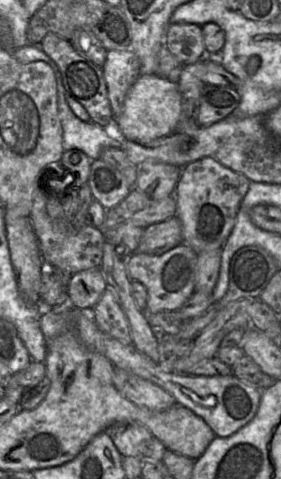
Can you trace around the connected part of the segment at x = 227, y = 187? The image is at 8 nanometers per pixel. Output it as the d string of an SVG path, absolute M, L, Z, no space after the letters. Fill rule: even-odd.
M203 157L182 168L174 196L182 225L183 243L197 254L222 249L231 234L250 180L212 157Z

